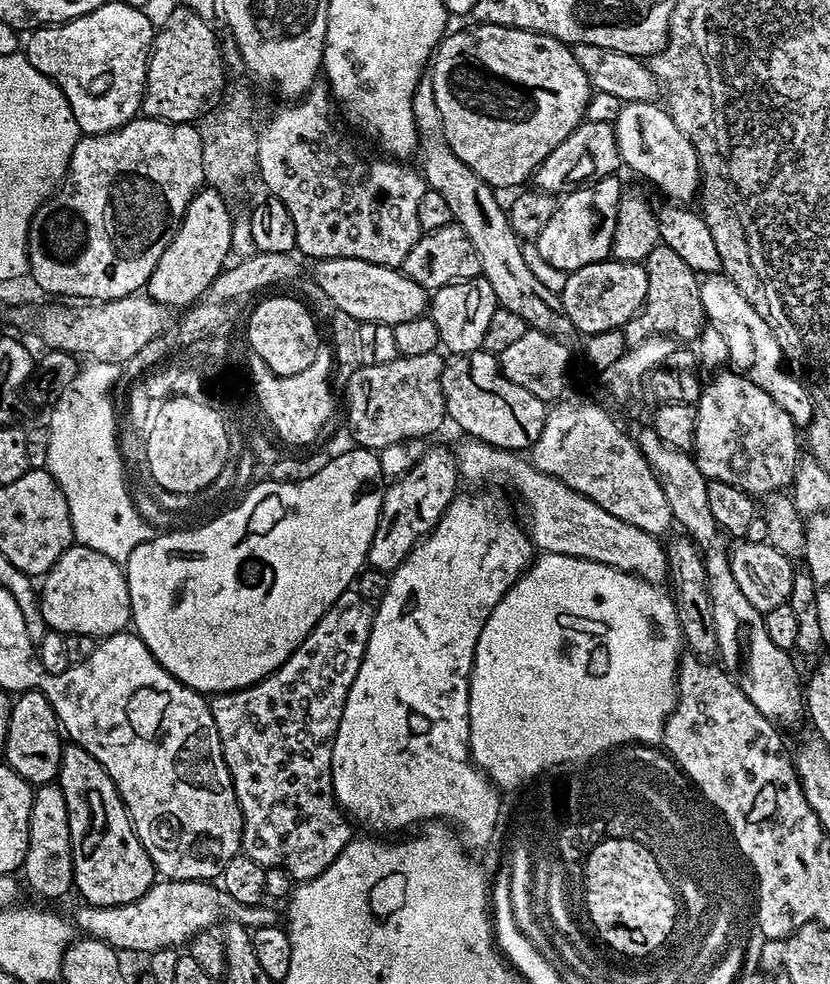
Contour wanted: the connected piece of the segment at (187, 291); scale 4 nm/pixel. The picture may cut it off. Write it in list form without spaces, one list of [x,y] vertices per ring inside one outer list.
[[[204,186],[190,202],[180,228],[170,246],[158,258],[158,266],[150,274],[147,295],[173,310],[184,310],[195,305],[207,293],[217,275],[230,260],[233,213],[228,213],[225,193]]]

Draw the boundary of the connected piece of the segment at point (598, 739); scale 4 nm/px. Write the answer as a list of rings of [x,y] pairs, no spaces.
[[[553,552],[541,555],[521,576],[520,581],[505,594],[502,602],[494,606],[478,638],[478,646],[472,663],[470,702],[468,703],[470,718],[468,746],[472,763],[481,772],[485,772],[489,781],[500,789],[504,782],[514,782],[515,779],[525,780],[528,772],[534,772],[537,766],[543,766],[552,760],[552,732],[566,732],[566,734],[584,732],[586,754],[591,754],[592,748],[604,748],[613,740],[626,740],[631,745],[659,745],[664,738],[664,724],[668,721],[672,707],[676,705],[676,670],[681,655],[682,637],[676,613],[676,602],[670,598],[663,587],[648,584],[638,576],[631,576],[628,572],[611,568],[602,562],[563,556]]]

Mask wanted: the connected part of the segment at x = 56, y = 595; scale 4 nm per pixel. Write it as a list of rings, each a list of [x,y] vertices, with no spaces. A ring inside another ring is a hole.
[[[73,543],[54,562],[49,572],[45,572],[42,583],[38,588],[38,597],[42,618],[47,627],[54,632],[74,634],[86,634],[103,638],[112,636],[115,632],[123,632],[129,627],[132,619],[132,607],[130,606],[130,590],[128,589],[128,577],[125,569],[116,564],[106,554],[98,554],[98,550],[90,550],[90,546]]]

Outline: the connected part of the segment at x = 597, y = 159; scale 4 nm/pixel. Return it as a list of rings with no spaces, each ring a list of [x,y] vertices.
[[[585,119],[536,167],[534,184],[539,191],[560,194],[565,191],[564,184],[580,186],[593,178],[613,175],[621,164],[615,127],[606,122]]]

